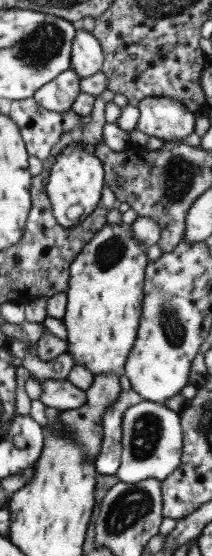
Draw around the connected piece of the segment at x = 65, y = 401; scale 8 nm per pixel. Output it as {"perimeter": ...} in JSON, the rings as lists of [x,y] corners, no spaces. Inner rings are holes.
{"perimeter":[[[40,380],[39,402],[46,407],[71,411],[85,404],[86,392],[75,388],[68,380]]]}

